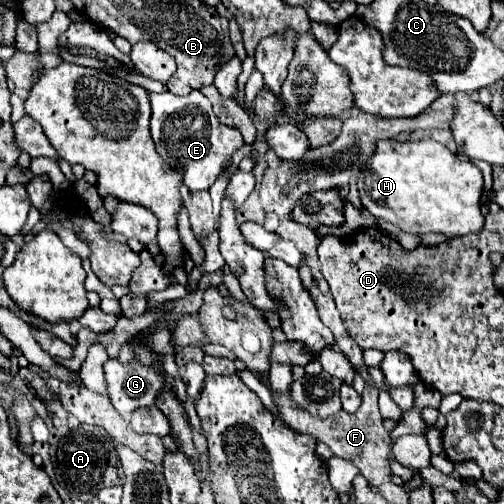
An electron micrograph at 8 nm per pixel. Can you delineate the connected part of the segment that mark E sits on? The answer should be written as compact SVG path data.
M193 90L189 96L181 98L171 92L151 94L151 136L161 158L177 172L185 174L185 186L191 190L209 190L217 176L223 172L225 160L229 160L243 144L241 132L219 122L211 110L211 102L199 92Z

